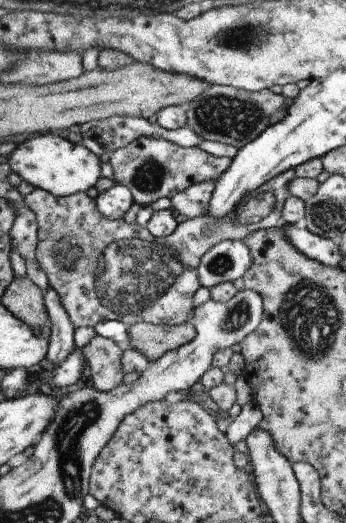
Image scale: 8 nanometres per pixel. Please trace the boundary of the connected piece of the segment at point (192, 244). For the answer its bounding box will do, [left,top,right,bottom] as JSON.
[25,169,296,328]

